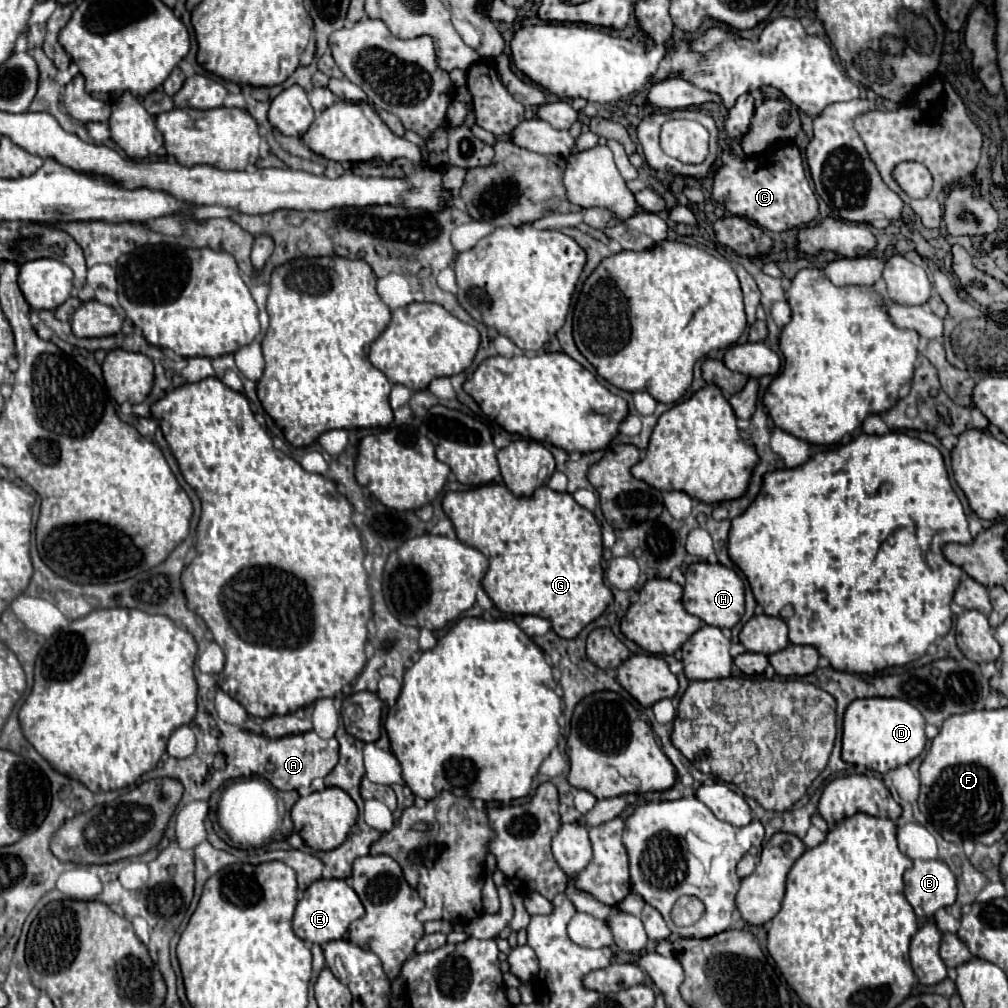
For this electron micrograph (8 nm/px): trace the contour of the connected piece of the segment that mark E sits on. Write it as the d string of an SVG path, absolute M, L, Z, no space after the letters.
M316 880L314 884L310 884L310 888L306 888L302 900L296 906L294 912L294 932L300 940L312 942L312 944L326 944L330 940L340 940L340 938L348 938L348 926L364 916L364 906L360 902L360 898L356 896L356 892L344 882L344 880Z

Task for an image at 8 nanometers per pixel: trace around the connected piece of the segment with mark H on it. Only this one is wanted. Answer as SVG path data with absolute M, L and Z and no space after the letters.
M694 562L686 568L684 576L686 576L686 584L684 584L682 604L688 614L694 614L702 622L716 628L732 628L734 624L740 622L744 614L744 582L734 570L722 564Z

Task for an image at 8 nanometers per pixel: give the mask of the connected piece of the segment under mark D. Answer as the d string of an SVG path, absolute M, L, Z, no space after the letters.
M862 698L854 700L842 722L842 760L862 764L870 770L886 774L900 764L912 762L926 746L924 716L906 700L898 698Z

